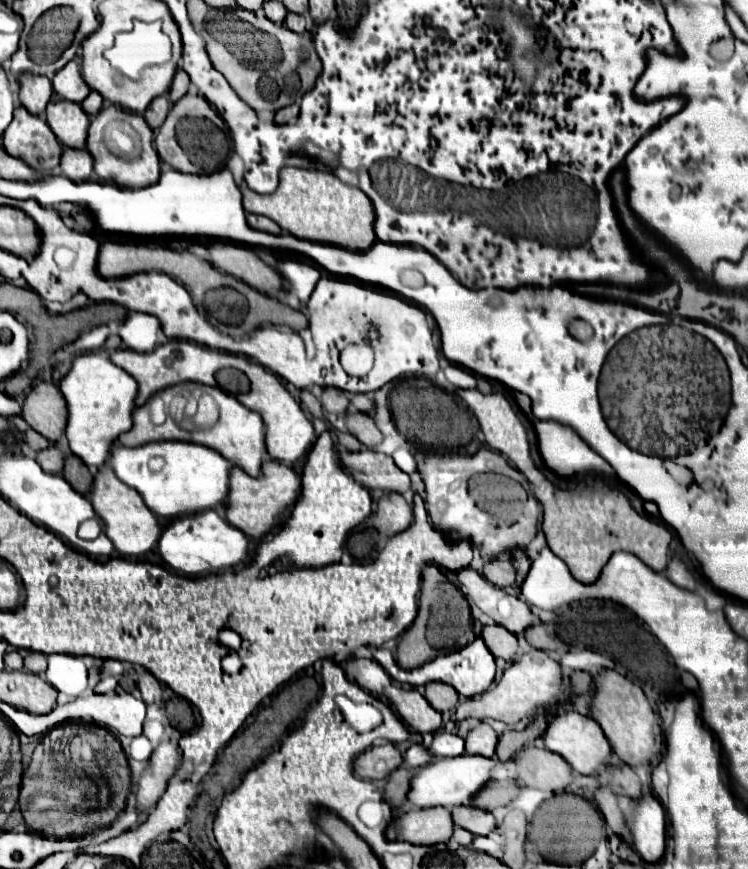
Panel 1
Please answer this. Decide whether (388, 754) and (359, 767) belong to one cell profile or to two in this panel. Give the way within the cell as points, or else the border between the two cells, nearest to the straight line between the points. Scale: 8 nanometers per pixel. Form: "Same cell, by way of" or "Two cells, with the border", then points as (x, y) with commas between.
Same cell, by way of (367, 760)

